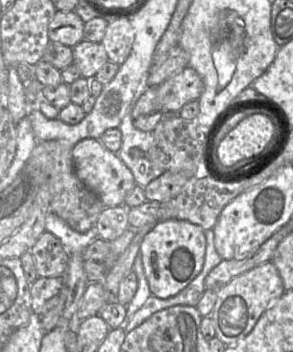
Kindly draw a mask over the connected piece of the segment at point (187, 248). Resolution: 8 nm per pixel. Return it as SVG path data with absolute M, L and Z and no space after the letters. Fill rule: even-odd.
M178 219L158 222L140 245L140 256L152 295L168 299L180 293L201 272L205 253L205 231L199 225Z

